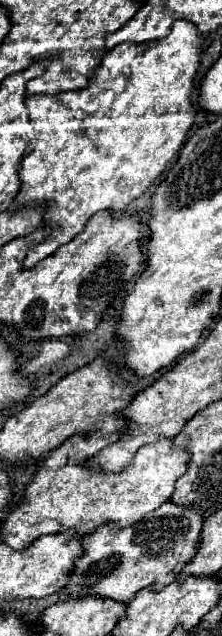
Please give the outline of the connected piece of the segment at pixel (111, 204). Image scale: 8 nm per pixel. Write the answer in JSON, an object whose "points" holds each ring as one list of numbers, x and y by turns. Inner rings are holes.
{"points":[[178,19,170,31,170,35,166,35,164,39,158,39,158,41,148,41,148,43,120,43,116,45,106,57,104,61,100,63,100,69,96,71,96,77,92,77,90,85,86,89,80,89,80,91,68,91,68,93,60,93,60,95,32,95,32,97,26,97,26,105,30,109,30,119,34,121,34,131,36,131,36,145,32,149,32,153,28,157,24,157,24,161,20,163,20,181,22,181,22,193,20,197,16,197,16,207,24,207,24,205,32,205,32,203,46,203,48,205,48,211,44,213,44,223,46,225,52,225,54,231,52,235,38,243,36,247,32,247,26,255,26,261,24,261,24,267,30,269,32,265,36,265,38,261,42,261,44,257,52,255,58,247,70,243,80,231,84,231,84,225,88,223,88,219,96,213,96,211,102,211,102,209,110,209,110,211,124,211,124,207,138,199,150,185,156,177,162,175,162,171,166,169,166,165,178,155,180,147,184,145,186,141,186,135,188,135,188,129,194,125,194,119,198,115,198,111,194,109,192,105,192,93,194,93,194,79,198,75,198,67,200,67,200,59,202,59,202,53,206,49,206,37,202,37,202,33,196,29,196,25,192,25,190,21,184,21,184,19]]}

